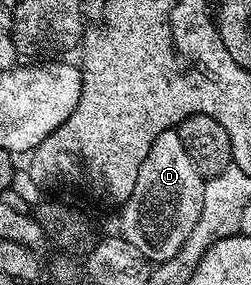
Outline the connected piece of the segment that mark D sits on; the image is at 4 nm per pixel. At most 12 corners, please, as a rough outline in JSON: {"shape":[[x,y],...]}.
{"shape":[[163,132],[122,205],[121,235],[173,258],[201,218],[205,177]]}

